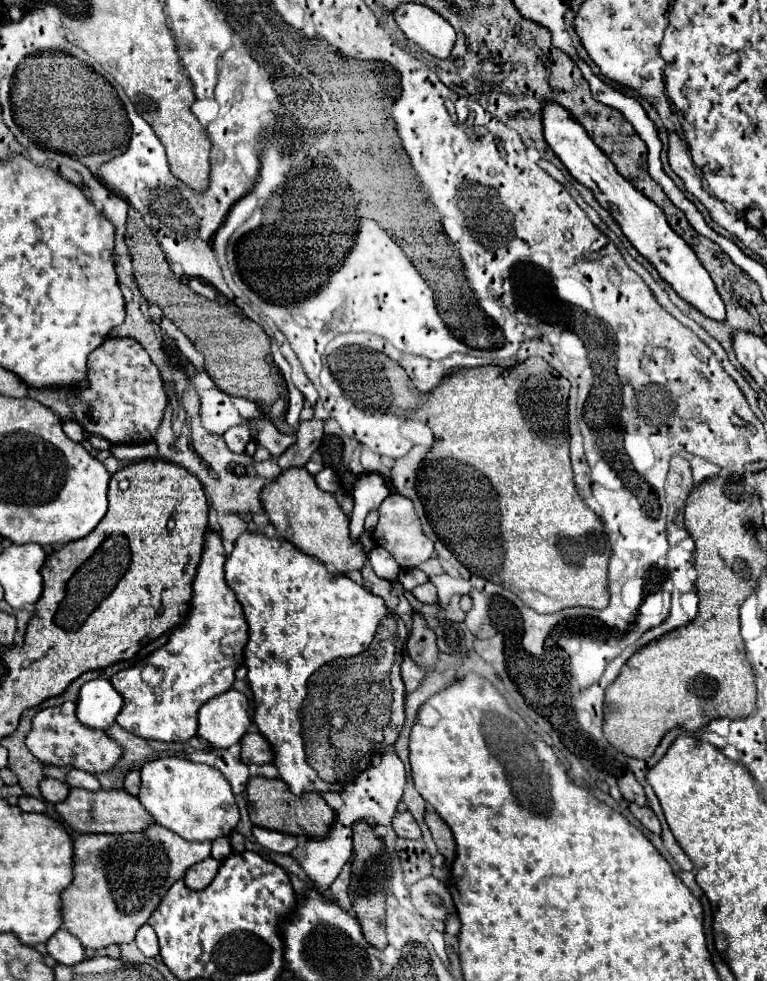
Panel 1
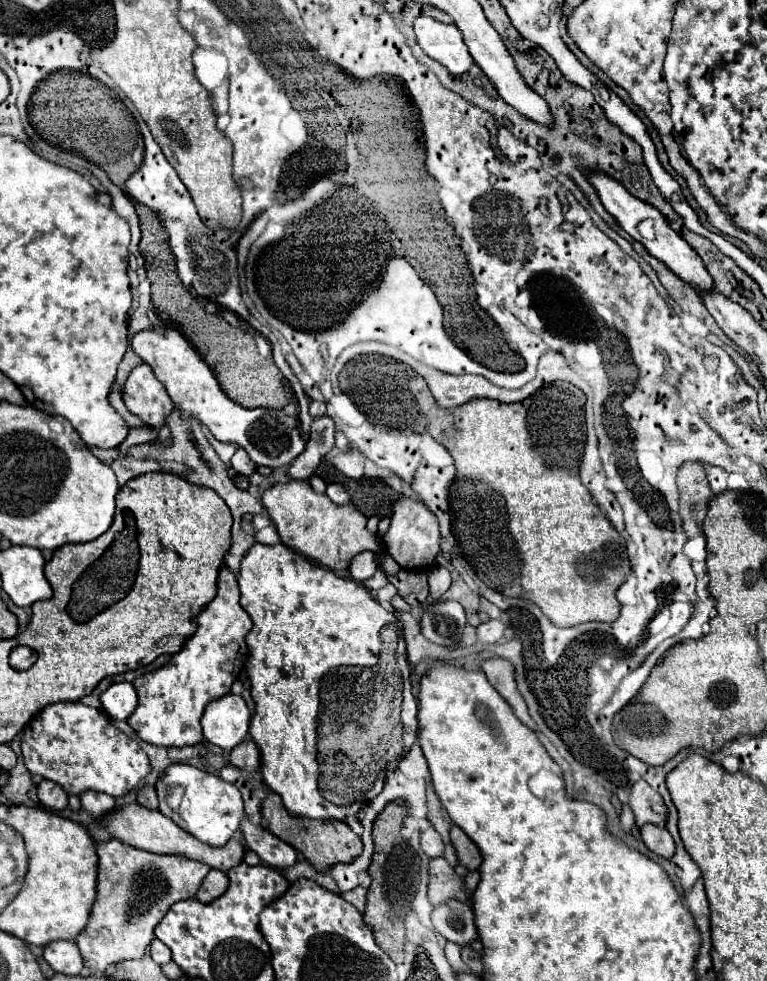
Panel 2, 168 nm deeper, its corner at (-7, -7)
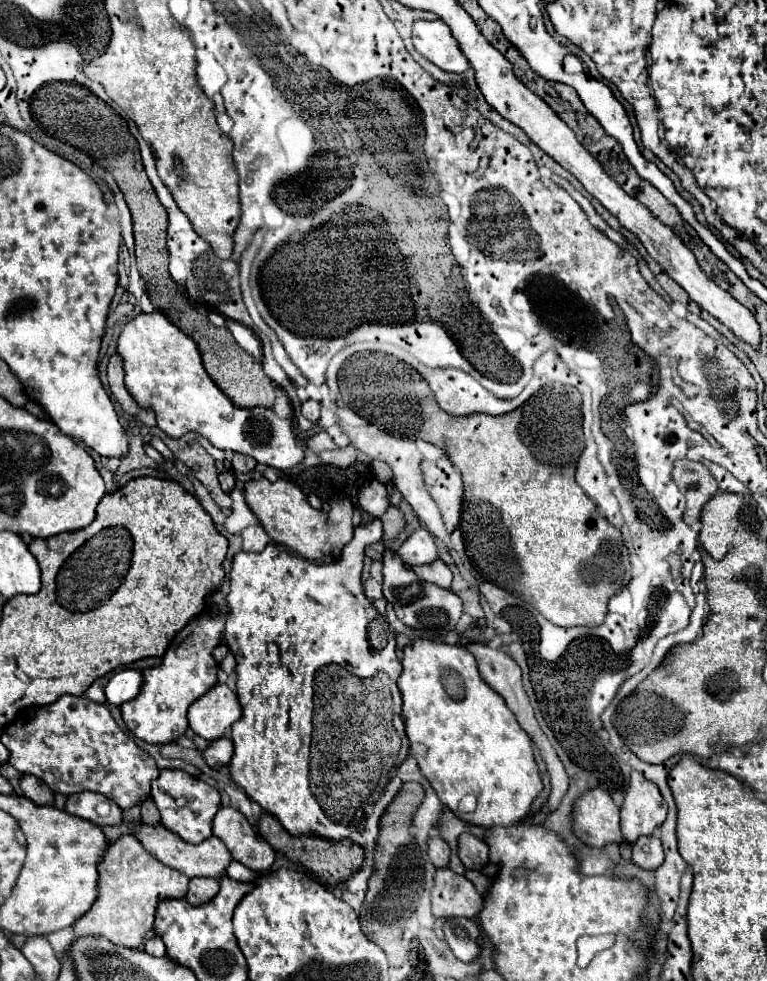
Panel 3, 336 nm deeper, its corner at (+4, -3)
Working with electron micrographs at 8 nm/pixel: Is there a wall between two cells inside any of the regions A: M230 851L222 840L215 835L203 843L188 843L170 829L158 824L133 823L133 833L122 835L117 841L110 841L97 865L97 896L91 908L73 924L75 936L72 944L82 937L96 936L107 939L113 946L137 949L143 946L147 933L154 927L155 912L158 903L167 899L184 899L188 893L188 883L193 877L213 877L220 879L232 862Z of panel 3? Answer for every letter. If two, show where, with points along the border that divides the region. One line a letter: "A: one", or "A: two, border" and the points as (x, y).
A: two, border (132, 833), (148, 852), (169, 866), (180, 870), (189, 878)

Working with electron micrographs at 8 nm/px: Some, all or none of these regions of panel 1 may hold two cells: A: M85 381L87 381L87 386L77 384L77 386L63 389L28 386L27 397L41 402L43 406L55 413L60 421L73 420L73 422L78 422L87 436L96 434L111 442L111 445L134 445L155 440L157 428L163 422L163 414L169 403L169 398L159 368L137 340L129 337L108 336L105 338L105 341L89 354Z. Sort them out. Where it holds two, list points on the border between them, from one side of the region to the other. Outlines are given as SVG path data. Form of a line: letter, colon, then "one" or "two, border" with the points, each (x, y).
A: one

